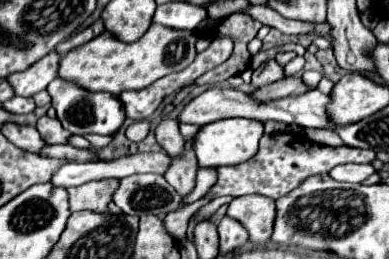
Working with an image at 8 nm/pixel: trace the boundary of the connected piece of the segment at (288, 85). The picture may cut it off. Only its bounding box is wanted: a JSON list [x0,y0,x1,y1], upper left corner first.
[252,76,310,100]

